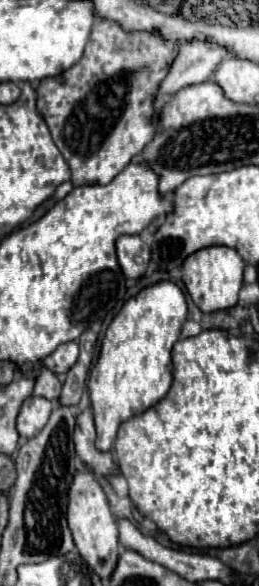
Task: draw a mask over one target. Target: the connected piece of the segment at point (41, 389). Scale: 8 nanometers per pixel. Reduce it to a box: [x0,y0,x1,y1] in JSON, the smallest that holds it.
[32,368,62,398]

